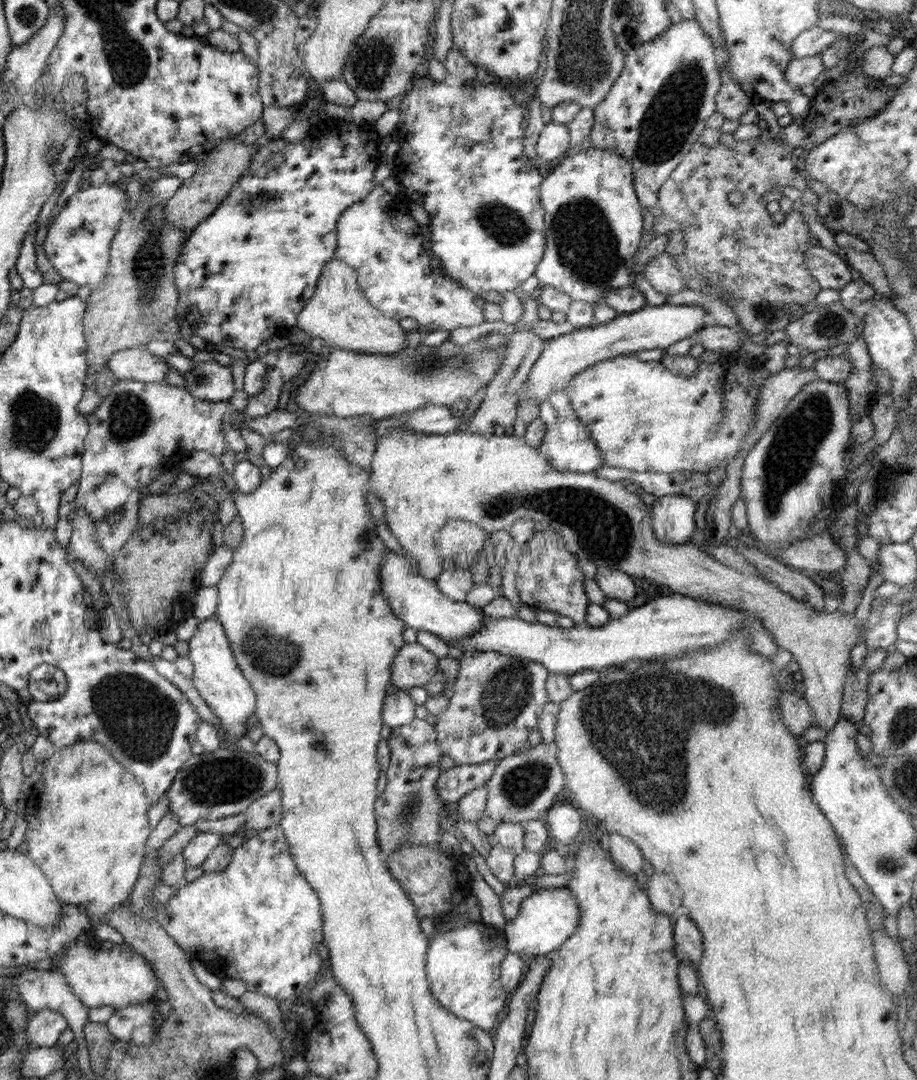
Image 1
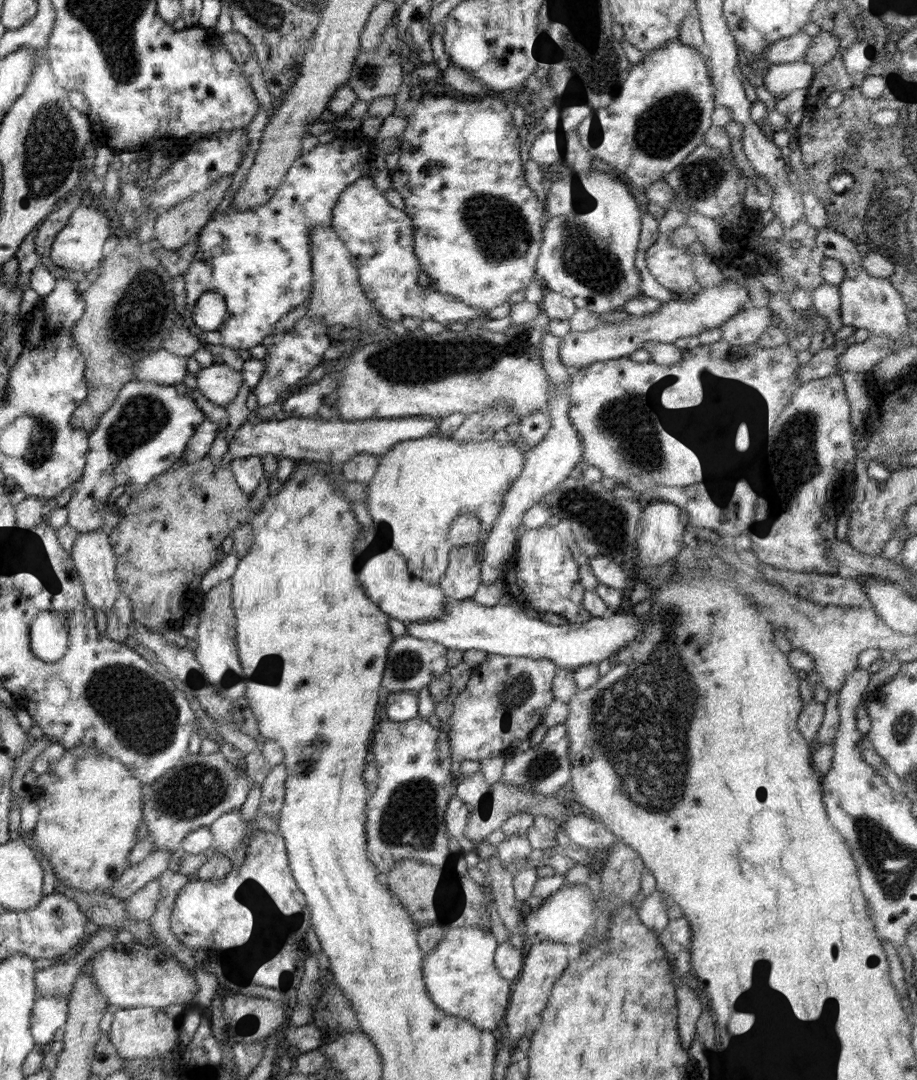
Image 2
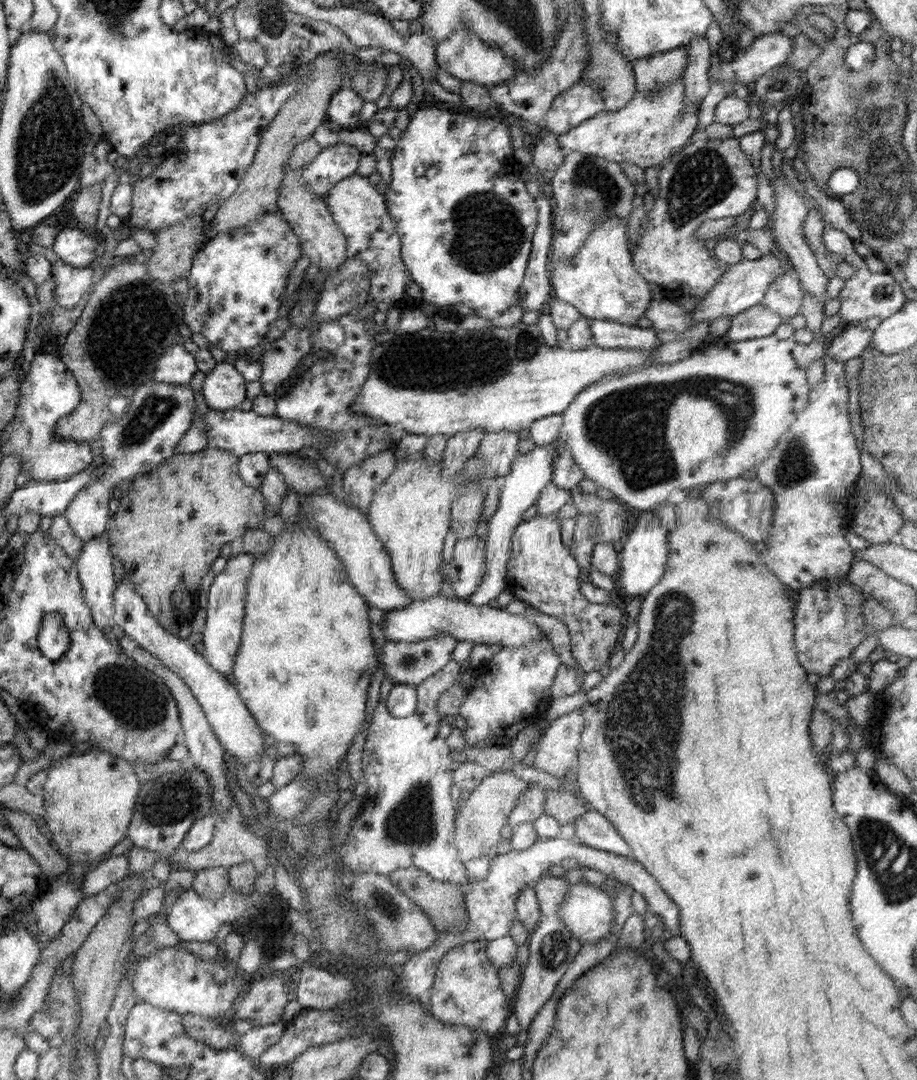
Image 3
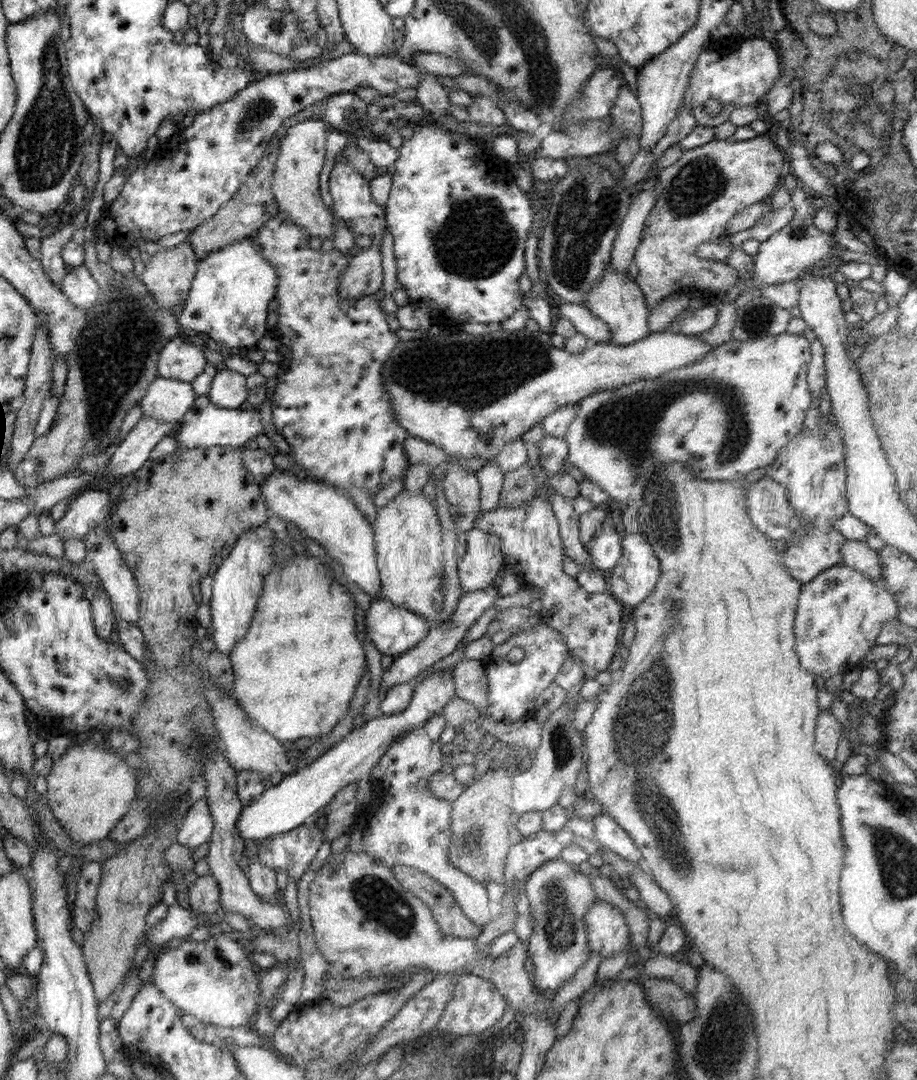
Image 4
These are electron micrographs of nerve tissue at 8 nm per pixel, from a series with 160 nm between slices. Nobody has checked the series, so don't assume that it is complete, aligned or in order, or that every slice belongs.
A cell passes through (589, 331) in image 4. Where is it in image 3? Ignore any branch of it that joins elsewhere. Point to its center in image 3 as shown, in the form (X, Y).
(607, 335)

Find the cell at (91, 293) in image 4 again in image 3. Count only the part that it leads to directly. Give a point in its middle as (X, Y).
(72, 284)

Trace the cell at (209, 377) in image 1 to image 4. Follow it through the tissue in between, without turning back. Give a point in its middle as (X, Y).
(228, 390)

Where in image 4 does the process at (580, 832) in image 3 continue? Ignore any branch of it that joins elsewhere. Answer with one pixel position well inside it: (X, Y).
(609, 834)

